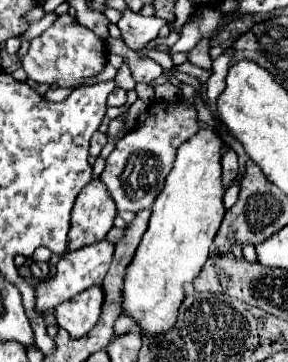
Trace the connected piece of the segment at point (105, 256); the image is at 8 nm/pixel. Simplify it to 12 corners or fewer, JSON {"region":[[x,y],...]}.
{"region":[[99,241],[65,253],[35,285],[45,315],[87,287],[101,285],[115,247]]}

